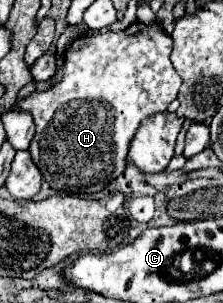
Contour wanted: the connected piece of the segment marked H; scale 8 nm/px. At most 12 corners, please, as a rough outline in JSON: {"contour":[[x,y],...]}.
{"contour":[[159,24],[79,36],[17,102],[57,192],[125,170],[181,78]]}

